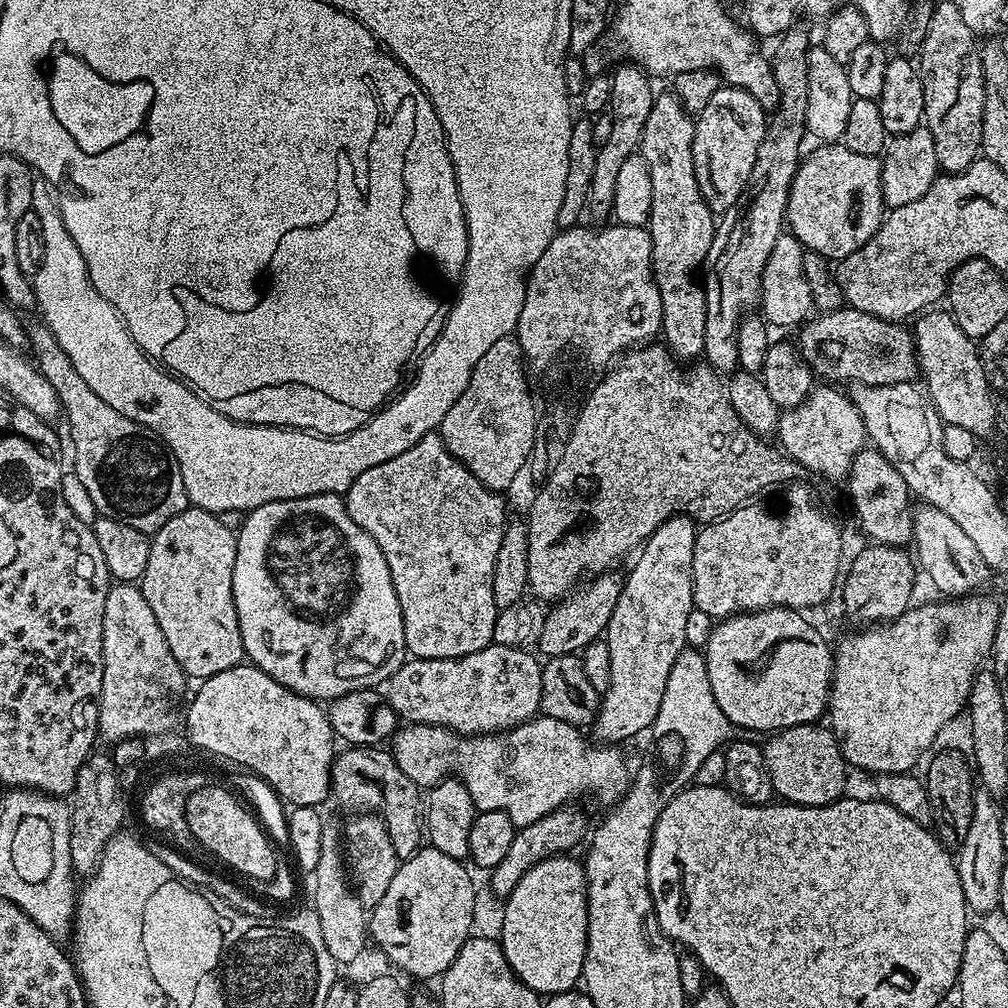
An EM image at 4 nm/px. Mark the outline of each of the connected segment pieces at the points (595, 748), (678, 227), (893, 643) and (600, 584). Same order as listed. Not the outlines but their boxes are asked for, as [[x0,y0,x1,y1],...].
[[390,714,628,829],[638,94,718,362],[826,594,1000,774],[537,573,623,658]]

